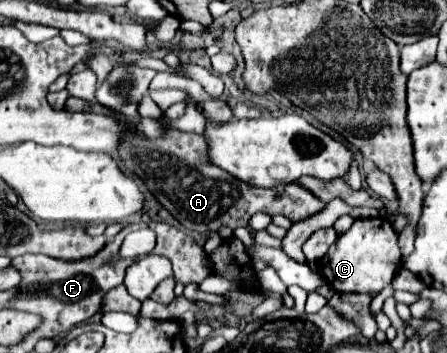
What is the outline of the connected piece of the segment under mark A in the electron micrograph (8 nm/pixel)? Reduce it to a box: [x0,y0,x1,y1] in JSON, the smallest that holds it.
[118,129,326,233]

